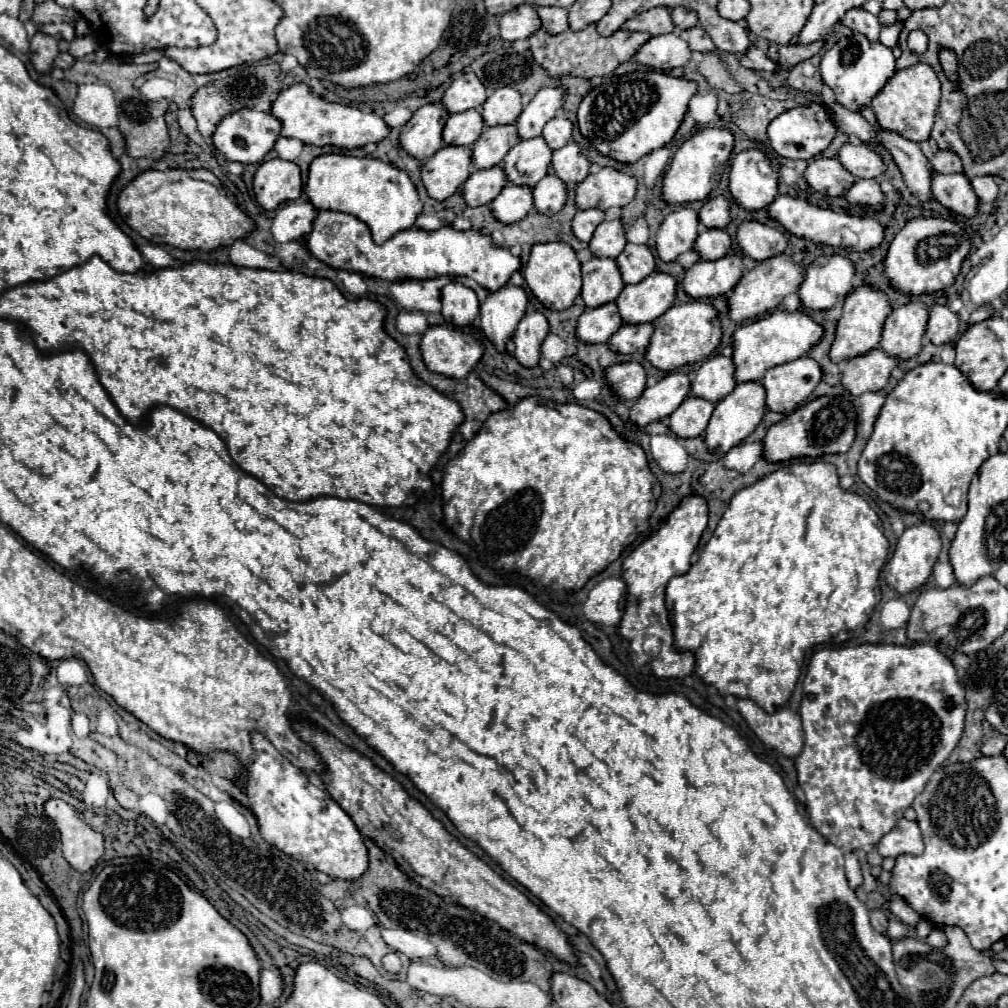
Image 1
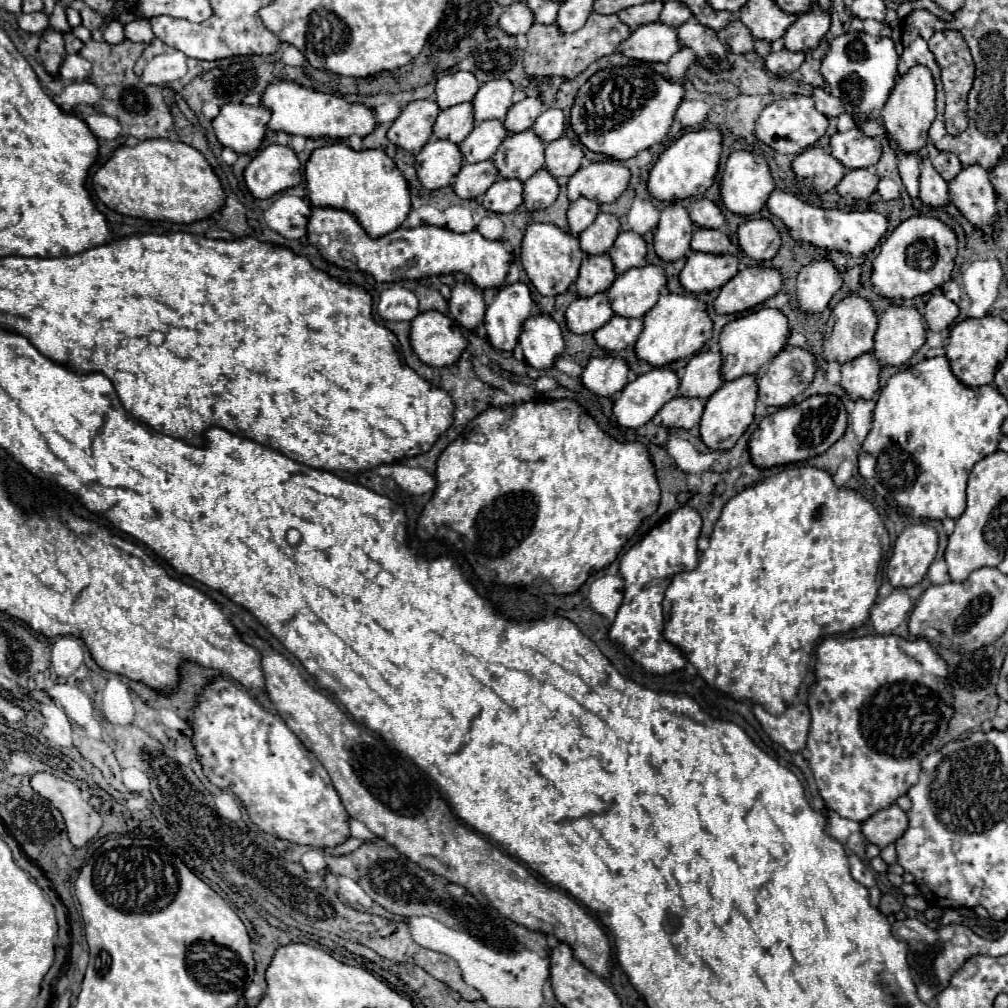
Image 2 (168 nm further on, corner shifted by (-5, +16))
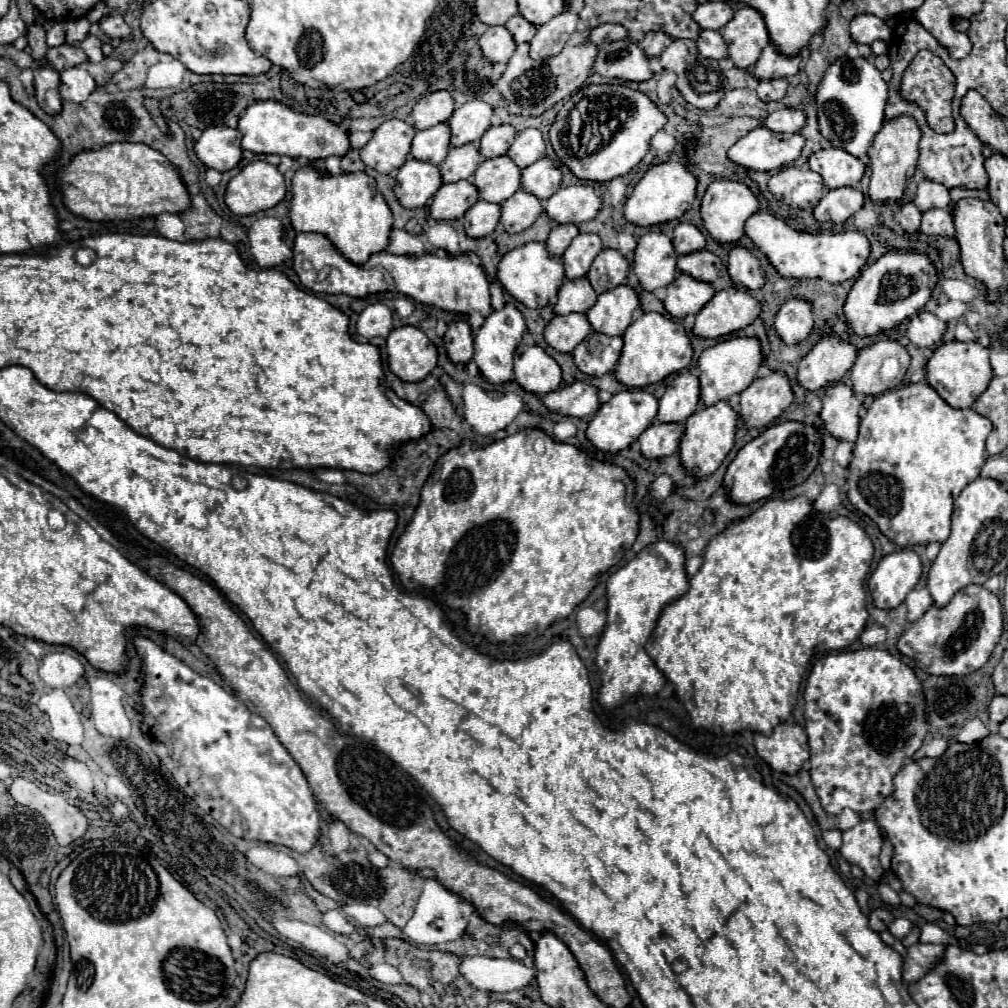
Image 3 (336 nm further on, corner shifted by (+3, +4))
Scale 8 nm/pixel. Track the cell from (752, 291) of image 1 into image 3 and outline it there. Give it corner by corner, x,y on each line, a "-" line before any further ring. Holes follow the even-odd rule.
730,286
716,292
698,312
694,334
702,338
718,338
752,324
760,312
762,304
750,296
744,286

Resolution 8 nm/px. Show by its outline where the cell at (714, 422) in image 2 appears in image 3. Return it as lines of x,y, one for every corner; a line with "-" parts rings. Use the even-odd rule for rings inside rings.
726,400
716,402
712,406
702,406
686,420
686,432
680,442
680,458
684,468
692,476
696,478
710,476
722,464
722,460
734,446
736,422
738,422
738,412

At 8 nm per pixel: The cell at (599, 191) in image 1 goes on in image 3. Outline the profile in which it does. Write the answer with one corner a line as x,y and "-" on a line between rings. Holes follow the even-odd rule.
580,182
568,188
560,188
554,196
548,198
546,214
556,224
582,224
592,220
602,208
602,196
594,190
592,184

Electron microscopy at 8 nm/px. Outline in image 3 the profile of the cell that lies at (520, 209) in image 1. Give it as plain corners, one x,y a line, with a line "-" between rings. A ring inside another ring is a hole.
478,200
462,218
464,232
468,236
472,236
472,238
488,236
488,234
492,234
496,230
496,226
500,222
500,214
502,214
500,204

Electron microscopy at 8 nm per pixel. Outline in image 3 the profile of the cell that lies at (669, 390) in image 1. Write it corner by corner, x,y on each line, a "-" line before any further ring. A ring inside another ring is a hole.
638,388
624,390
624,392
614,394
608,402
602,404
598,414
590,420
586,436
600,450
620,452
638,440
638,436
654,422
656,414
658,414
658,398
652,392
638,390

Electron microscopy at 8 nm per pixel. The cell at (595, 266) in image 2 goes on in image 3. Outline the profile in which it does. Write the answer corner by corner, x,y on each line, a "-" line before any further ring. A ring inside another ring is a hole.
586,276
576,280
564,280
558,290
558,300
554,304
556,314
572,314
572,312
588,312
596,304
598,294
594,292
590,280

